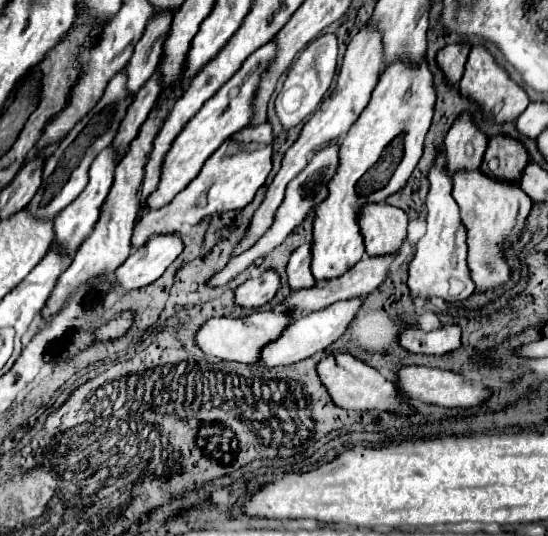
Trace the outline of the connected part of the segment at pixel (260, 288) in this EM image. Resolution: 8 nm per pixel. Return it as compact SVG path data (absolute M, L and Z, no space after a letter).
M268 269L260 277L248 279L236 289L236 303L242 307L260 307L272 301L278 289L280 289L280 273Z

